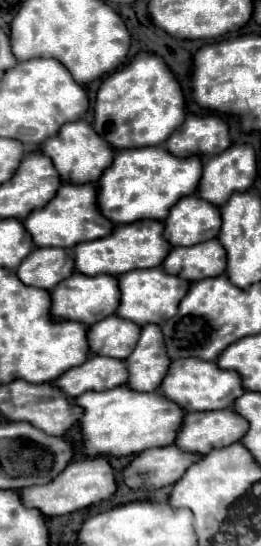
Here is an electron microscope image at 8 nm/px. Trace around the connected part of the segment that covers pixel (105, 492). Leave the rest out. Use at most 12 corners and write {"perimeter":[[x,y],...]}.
{"perimeter":[[105,456],[71,462],[21,490],[29,508],[71,514],[117,492]]}

